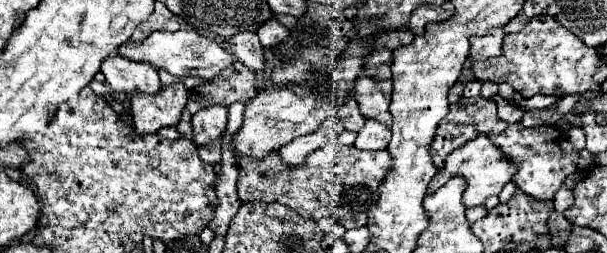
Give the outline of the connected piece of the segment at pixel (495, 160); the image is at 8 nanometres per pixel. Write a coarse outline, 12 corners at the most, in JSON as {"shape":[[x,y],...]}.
{"shape":[[486,135],[452,151],[428,195],[462,177],[466,207],[500,195],[514,167]]}

